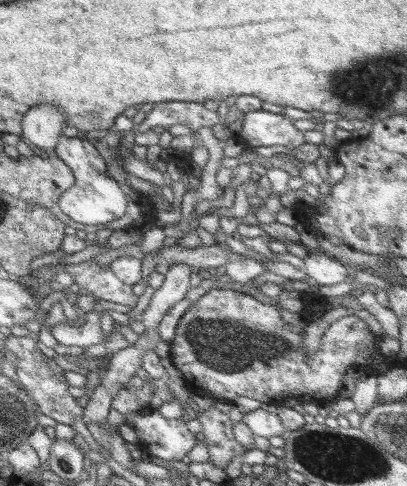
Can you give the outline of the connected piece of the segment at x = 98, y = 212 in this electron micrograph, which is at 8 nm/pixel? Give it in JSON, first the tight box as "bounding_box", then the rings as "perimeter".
{"bounding_box":[55,135,127,225],"perimeter":[[[62,135],[55,147],[55,154],[72,171],[75,182],[59,197],[59,208],[72,221],[84,225],[108,224],[112,220],[121,218],[126,211],[127,204],[118,185],[106,174],[108,163],[89,139],[67,137]]]}

